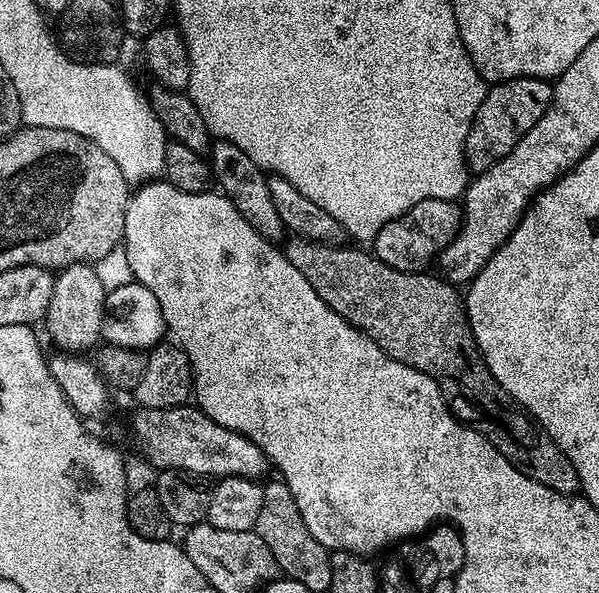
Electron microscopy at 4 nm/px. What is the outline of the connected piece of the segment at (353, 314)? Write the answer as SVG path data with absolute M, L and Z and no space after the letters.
M292 236L283 243L282 249L290 264L294 264L294 268L298 268L298 272L302 272L306 280L310 280L310 288L314 288L314 292L322 296L331 310L338 312L338 316L345 318L361 334L372 338L374 344L378 344L382 352L386 352L391 358L430 376L430 380L438 384L453 418L460 419L465 426L486 436L486 440L490 440L490 444L494 444L494 448L498 448L498 452L502 452L502 456L506 456L512 466L517 466L523 474L530 476L530 480L538 480L538 484L559 494L575 495L580 490L580 481L578 472L574 472L574 464L570 464L558 444L550 440L547 430L537 426L500 387L498 380L494 380L476 348L472 333L468 331L468 319L464 316L461 295L451 285L427 278L424 272L395 270L382 264L382 260L378 260L367 249L344 245Z

